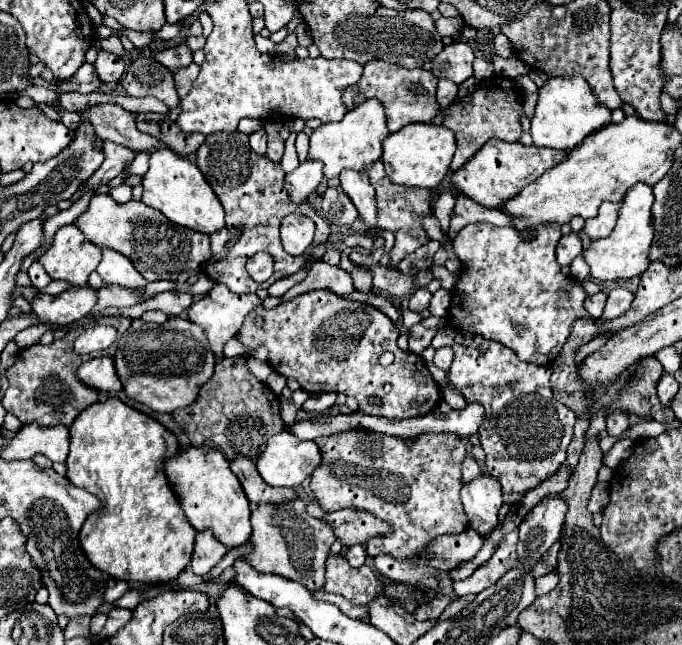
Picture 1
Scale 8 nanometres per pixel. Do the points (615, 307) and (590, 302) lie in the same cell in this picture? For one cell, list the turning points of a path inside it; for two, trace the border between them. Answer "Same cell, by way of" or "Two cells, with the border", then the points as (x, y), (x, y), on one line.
Two cells, with the border (598, 321), (601, 318), (608, 295)

